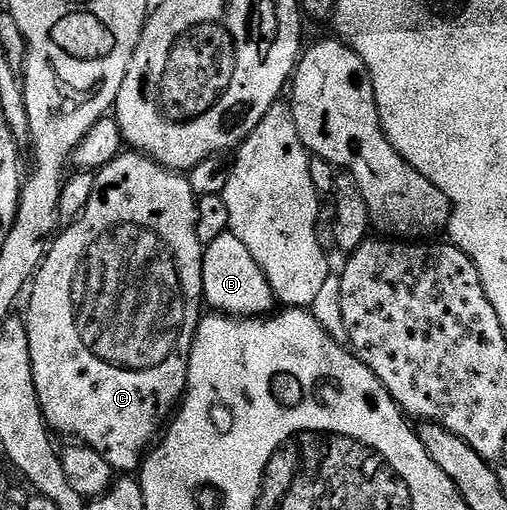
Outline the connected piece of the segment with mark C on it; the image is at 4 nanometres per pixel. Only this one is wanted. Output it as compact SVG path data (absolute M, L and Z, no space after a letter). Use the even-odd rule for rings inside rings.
M124 152L103 166L95 174L95 191L85 212L67 230L52 241L39 273L29 286L31 299L27 302L25 321L29 332L29 356L33 364L33 384L37 384L37 400L48 426L56 435L68 434L68 439L78 440L93 448L117 472L135 472L143 465L145 455L153 443L164 433L169 419L176 413L187 393L189 356L195 339L195 329L201 321L199 306L203 300L203 252L205 244L197 236L197 195L191 187L190 177L178 170L166 170L142 152Z

